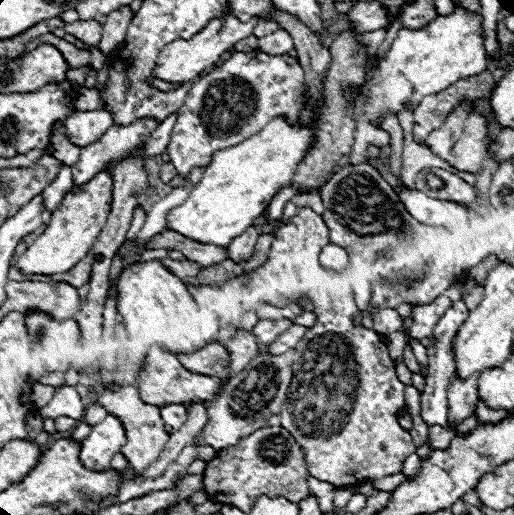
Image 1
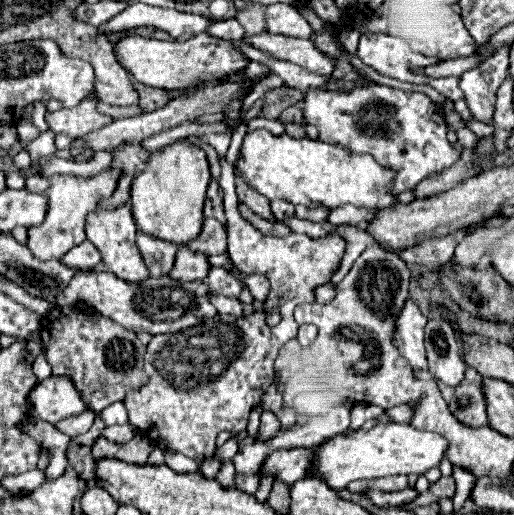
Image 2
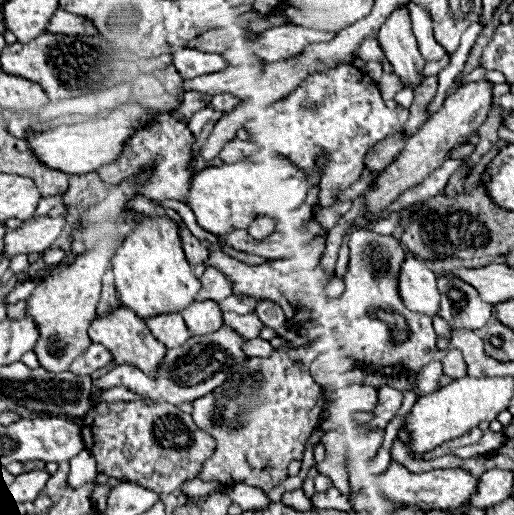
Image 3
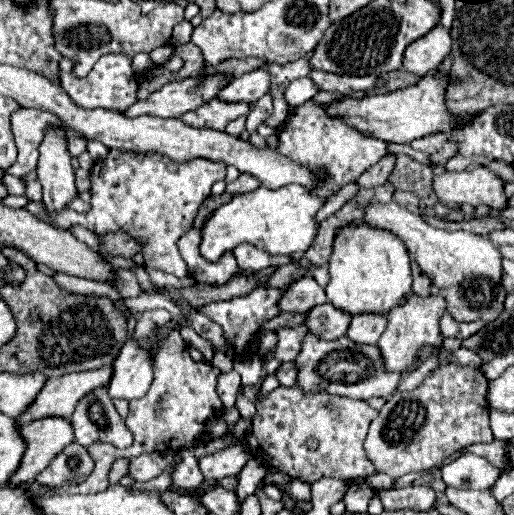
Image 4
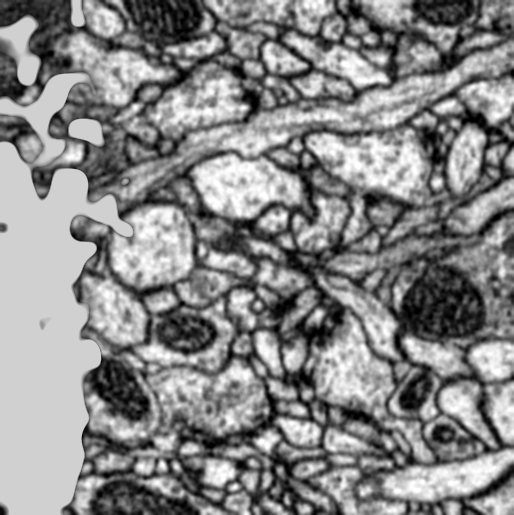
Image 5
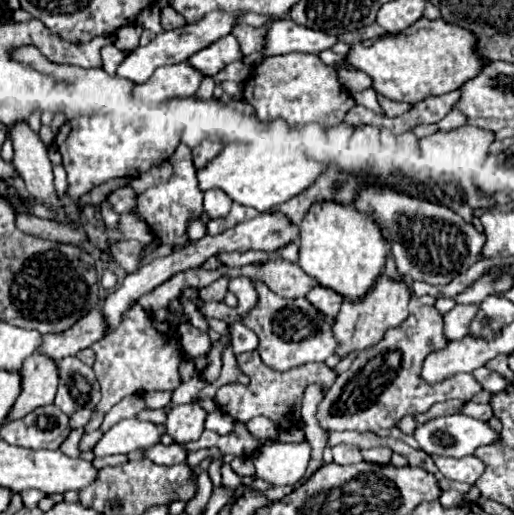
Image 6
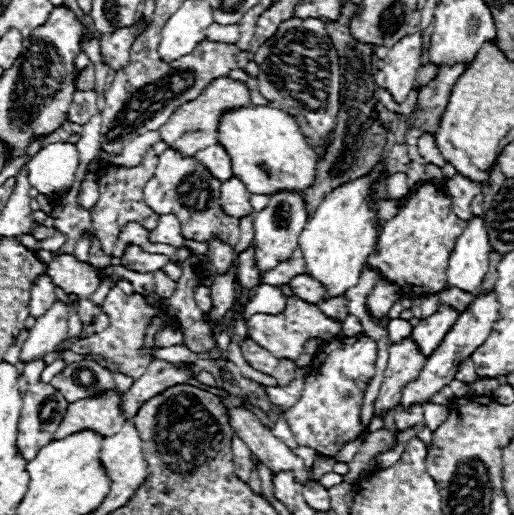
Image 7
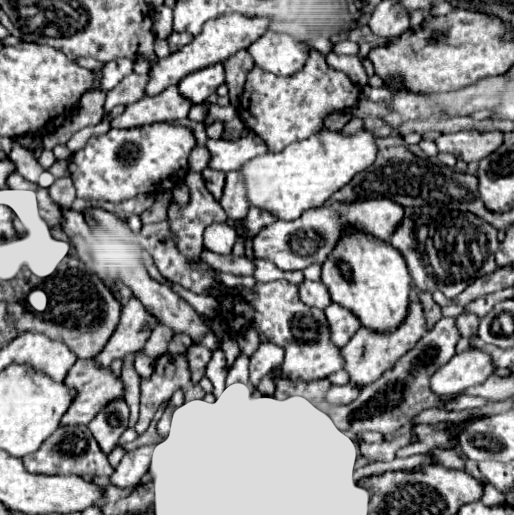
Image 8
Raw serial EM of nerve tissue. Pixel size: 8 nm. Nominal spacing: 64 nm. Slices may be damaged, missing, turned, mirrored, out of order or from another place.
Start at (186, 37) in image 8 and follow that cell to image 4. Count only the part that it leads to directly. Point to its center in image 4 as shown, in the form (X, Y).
(193, 61)

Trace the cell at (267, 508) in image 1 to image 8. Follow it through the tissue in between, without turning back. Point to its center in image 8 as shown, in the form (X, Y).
(506, 438)

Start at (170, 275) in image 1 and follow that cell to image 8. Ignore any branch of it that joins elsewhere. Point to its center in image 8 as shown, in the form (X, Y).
(368, 277)

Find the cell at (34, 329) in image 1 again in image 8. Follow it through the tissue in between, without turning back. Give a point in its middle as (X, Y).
(467, 145)

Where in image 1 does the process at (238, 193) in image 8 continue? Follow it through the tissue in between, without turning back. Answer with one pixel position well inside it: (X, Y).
(242, 247)

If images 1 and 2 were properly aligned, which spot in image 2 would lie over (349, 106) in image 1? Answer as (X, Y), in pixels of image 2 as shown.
(450, 220)

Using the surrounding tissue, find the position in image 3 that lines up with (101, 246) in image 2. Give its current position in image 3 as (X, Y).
(108, 339)

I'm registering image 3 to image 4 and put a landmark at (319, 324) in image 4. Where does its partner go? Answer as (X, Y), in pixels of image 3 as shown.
(219, 312)

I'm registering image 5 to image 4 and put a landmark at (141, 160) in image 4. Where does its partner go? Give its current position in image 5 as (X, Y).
(382, 129)

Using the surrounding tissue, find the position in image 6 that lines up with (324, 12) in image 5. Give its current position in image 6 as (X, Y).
(179, 3)

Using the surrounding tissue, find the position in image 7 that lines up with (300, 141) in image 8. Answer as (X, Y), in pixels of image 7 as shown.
(382, 232)

